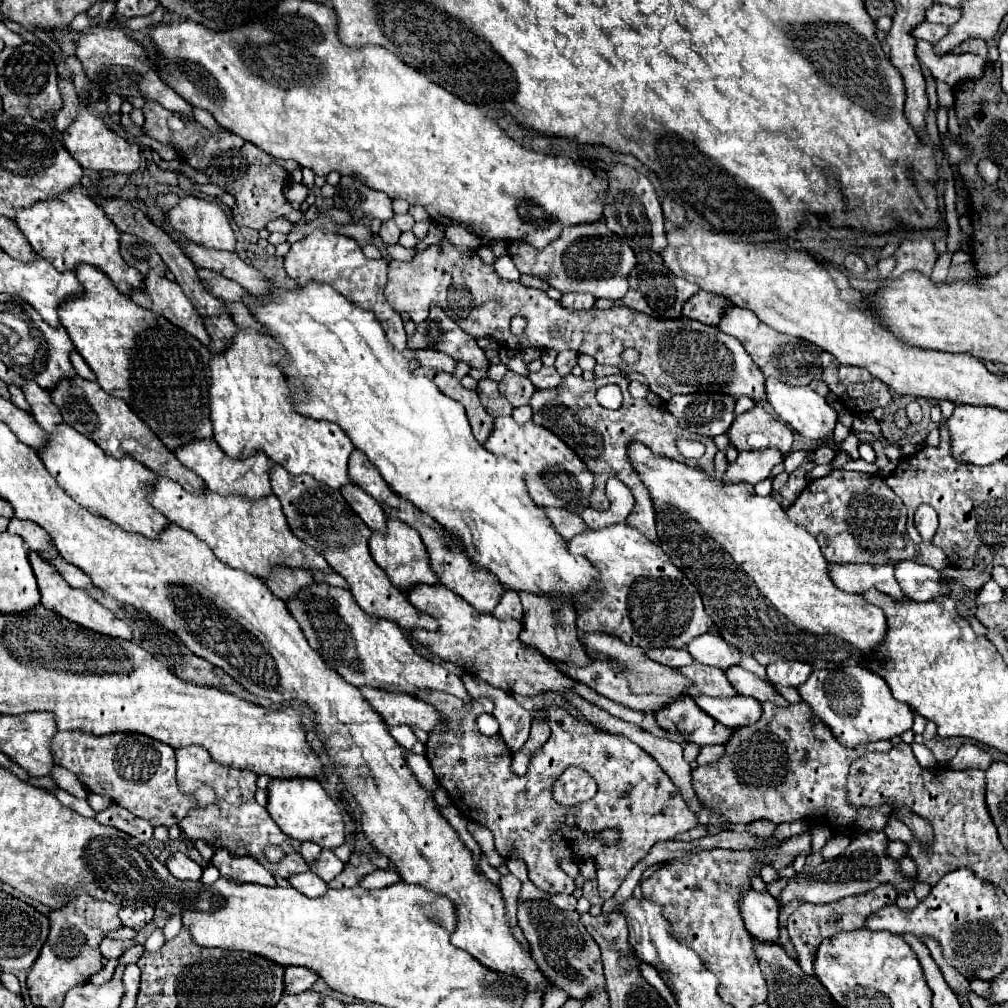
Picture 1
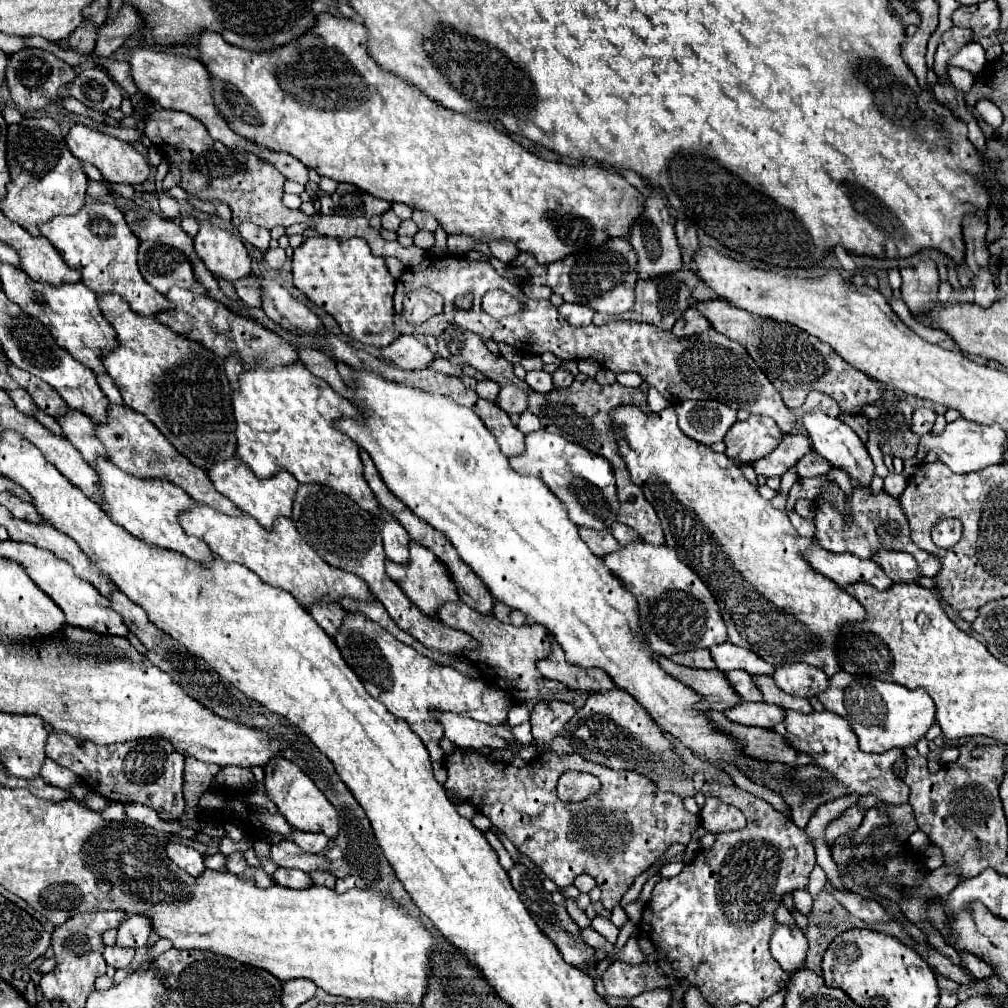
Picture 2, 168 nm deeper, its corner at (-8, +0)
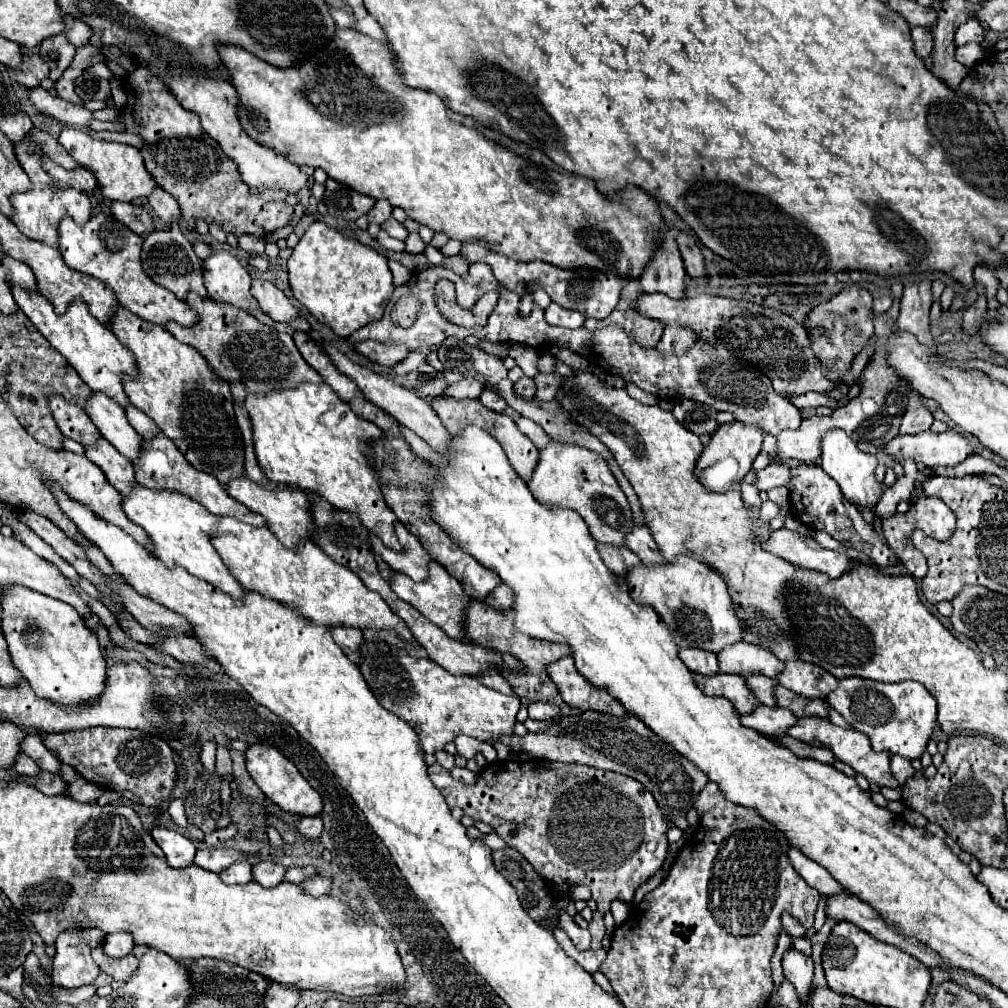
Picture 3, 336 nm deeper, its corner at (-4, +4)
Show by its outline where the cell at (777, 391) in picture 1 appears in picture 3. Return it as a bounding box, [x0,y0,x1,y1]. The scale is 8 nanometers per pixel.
[821,430,881,508]

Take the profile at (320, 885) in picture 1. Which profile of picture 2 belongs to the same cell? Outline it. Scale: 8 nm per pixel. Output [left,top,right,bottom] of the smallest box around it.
[273,868,313,888]

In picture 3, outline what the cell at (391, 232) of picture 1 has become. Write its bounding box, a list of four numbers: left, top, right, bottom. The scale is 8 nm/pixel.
[369,200,391,224]

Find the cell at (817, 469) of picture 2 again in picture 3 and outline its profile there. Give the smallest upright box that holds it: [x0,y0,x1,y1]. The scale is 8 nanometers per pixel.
[757,464,791,492]

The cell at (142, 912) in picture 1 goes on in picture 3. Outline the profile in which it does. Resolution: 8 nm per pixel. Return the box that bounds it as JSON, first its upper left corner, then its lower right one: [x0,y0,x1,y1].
[103,932,133,958]

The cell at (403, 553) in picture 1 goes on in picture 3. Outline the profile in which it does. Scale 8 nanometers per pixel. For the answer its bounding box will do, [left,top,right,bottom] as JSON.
[389,562,469,640]

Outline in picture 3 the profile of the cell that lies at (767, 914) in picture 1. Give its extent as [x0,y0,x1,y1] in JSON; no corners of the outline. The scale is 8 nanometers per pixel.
[783,948,813,1002]

